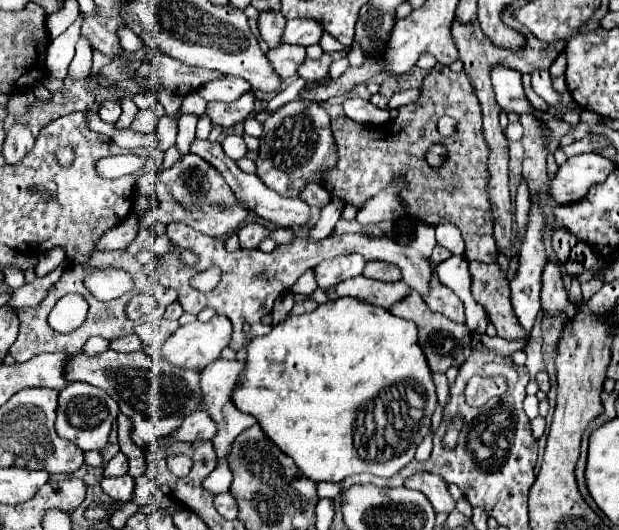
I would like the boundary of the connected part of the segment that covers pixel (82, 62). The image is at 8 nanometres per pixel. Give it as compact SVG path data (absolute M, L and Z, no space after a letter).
M80 37L75 46L75 56L69 66L67 77L74 81L85 80L92 67L92 50L89 42Z

